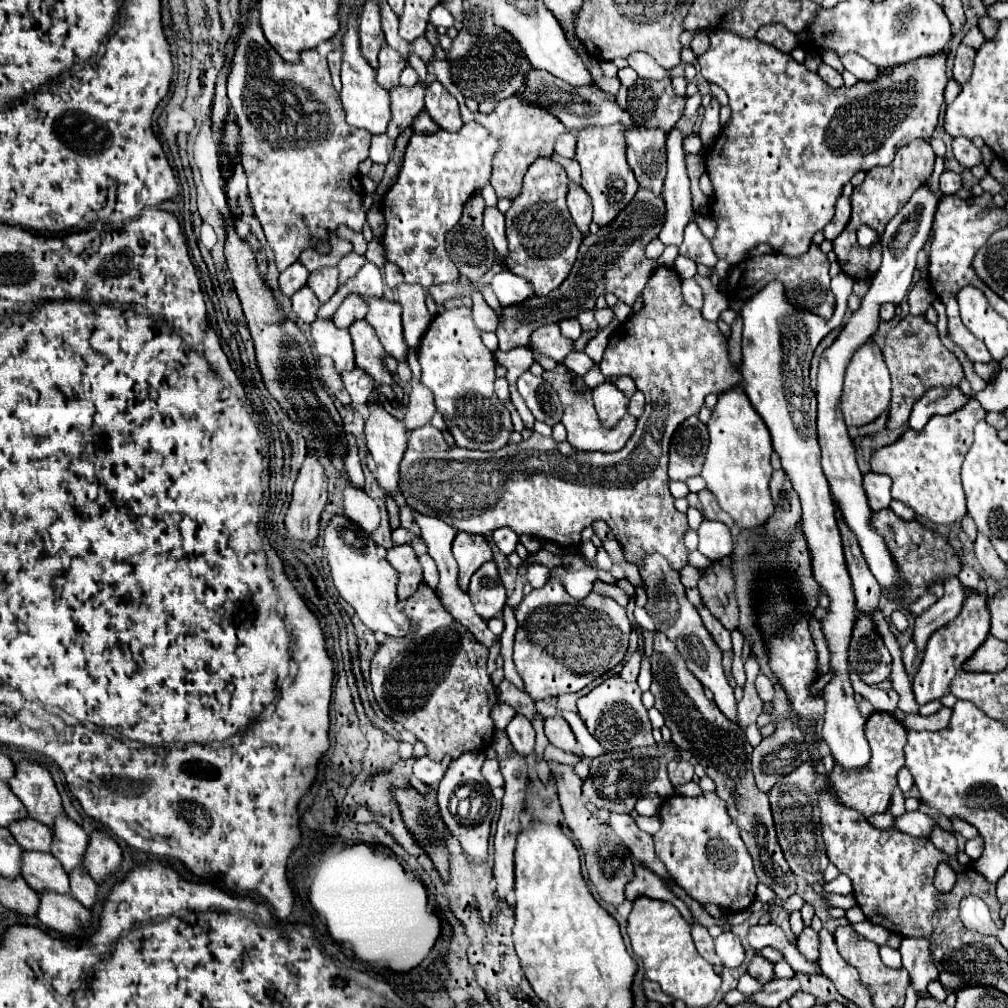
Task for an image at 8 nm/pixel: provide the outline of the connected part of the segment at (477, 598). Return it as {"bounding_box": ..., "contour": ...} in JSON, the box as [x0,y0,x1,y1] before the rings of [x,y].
{"bounding_box":[469,562,507,620],"contour":[[[495,562],[483,564],[483,568],[479,568],[473,574],[471,586],[469,586],[469,598],[473,602],[475,612],[481,618],[491,620],[501,614],[507,596],[505,596],[505,588],[499,580]]]}

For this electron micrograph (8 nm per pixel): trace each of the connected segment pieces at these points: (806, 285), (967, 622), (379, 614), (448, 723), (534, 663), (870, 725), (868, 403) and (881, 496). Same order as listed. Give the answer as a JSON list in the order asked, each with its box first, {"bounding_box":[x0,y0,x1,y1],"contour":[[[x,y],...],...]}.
[{"bounding_box":[725,244,835,320],"contour":[[[811,244],[811,248],[799,258],[789,258],[783,254],[777,254],[777,256],[763,254],[763,256],[749,256],[741,260],[739,264],[731,268],[725,280],[727,284],[725,292],[735,302],[747,302],[755,292],[759,292],[763,286],[767,286],[773,280],[779,280],[783,284],[785,296],[789,304],[793,304],[795,308],[823,316],[825,320],[831,318],[835,308],[835,298],[829,288],[829,260],[827,260],[827,254],[823,254],[817,244]]]},{"bounding_box":[913,592,989,706],"contour":[[[965,592],[965,602],[963,602],[963,612],[949,624],[937,628],[929,642],[927,648],[923,650],[923,658],[921,658],[921,666],[913,678],[913,692],[917,698],[917,704],[923,706],[927,702],[939,700],[941,696],[947,694],[949,682],[953,680],[953,676],[961,670],[963,662],[983,644],[983,640],[989,634],[989,610],[985,604],[985,594],[973,594],[973,592]]]},{"bounding_box":[325,516,409,636],"contour":[[[331,516],[325,526],[325,550],[331,568],[331,578],[339,596],[351,604],[363,624],[373,632],[383,632],[387,636],[405,636],[409,632],[409,620],[397,608],[397,576],[395,568],[385,558],[377,556],[377,546],[371,536],[361,530],[347,516]]]},{"bounding_box":[371,584,497,762],"contour":[[[419,584],[417,592],[407,600],[403,614],[413,618],[413,628],[405,640],[387,640],[379,646],[377,654],[371,660],[371,684],[375,700],[383,714],[387,714],[395,724],[413,732],[427,748],[427,756],[435,762],[441,762],[445,756],[457,760],[465,752],[479,752],[489,746],[493,740],[493,720],[489,716],[491,708],[497,702],[497,688],[491,684],[487,674],[489,650],[479,644],[467,628],[455,622],[443,604],[437,598],[437,592],[427,584]]]},{"bounding_box":[513,578,631,700],"contour":[[[549,578],[543,588],[525,596],[515,616],[519,628],[515,634],[513,662],[533,700],[583,690],[595,678],[621,664],[629,648],[631,622],[623,606],[597,592],[591,592],[585,600],[575,600],[557,578]]]},{"bounding_box":[827,712,905,816],"contour":[[[875,712],[867,724],[865,724],[865,738],[871,746],[871,762],[867,768],[861,768],[857,772],[847,772],[838,764],[835,764],[831,774],[827,774],[829,784],[835,788],[835,794],[843,804],[849,808],[855,808],[857,812],[871,816],[877,812],[885,812],[891,804],[893,788],[897,786],[897,772],[903,766],[903,744],[905,744],[905,732],[899,728],[899,722],[893,714]]]},{"bounding_box":[841,342,891,428],"contour":[[[867,342],[863,348],[859,348],[859,352],[855,352],[845,372],[845,386],[841,396],[841,410],[845,424],[857,428],[865,426],[877,420],[883,412],[887,412],[889,402],[891,402],[891,380],[889,380],[889,370],[881,356],[881,348],[875,342]]]},{"bounding_box":[863,472,891,512],"contour":[[[867,472],[863,476],[863,488],[869,498],[869,506],[873,512],[879,512],[883,508],[889,508],[891,504],[891,478],[885,474]]]}]

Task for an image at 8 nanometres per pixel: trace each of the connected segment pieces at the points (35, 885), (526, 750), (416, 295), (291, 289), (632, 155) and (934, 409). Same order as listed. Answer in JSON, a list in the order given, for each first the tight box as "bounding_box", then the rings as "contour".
[{"bounding_box":[23,852,69,894],"contour":[[[23,852],[23,880],[37,892],[37,894],[45,894],[45,892],[55,892],[55,894],[69,894],[69,876],[63,870],[63,866],[59,864],[59,860],[55,860],[55,856],[47,854],[43,856],[43,852]]]},{"bounding_box":[507,716,535,756],"contour":[[[515,716],[507,724],[507,736],[509,736],[515,752],[519,752],[521,756],[531,756],[533,754],[535,732],[533,732],[531,722],[525,716]]]},{"bounding_box":[397,284,433,348],"contour":[[[399,284],[397,286],[397,302],[403,306],[403,336],[409,348],[415,348],[429,328],[433,316],[425,306],[427,292],[419,284]]]},{"bounding_box":[279,264,309,298],"contour":[[[291,264],[291,268],[283,270],[279,276],[279,294],[285,298],[291,298],[299,288],[303,288],[307,284],[309,272],[299,264]]]},{"bounding_box":[627,130,665,194],"contour":[[[627,130],[627,162],[641,188],[661,194],[665,180],[665,132]]]},{"bounding_box":[909,388,967,432],"contour":[[[931,388],[931,392],[925,392],[925,396],[915,404],[911,418],[909,418],[909,428],[919,432],[925,428],[931,416],[945,416],[951,414],[967,404],[967,396],[961,390],[955,392],[943,392],[943,388]]]}]

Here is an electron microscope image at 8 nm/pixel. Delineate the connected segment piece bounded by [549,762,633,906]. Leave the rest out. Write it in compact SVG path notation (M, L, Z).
M549 762L551 772L555 774L555 782L557 782L557 790L559 790L559 802L565 814L565 822L571 828L571 832L575 834L575 838L579 840L583 854L585 854L585 866L587 866L587 874L589 880L593 882L593 886L597 888L599 896L613 906L619 906L625 900L625 886L633 880L633 858L631 852L627 850L627 846L611 832L611 828L607 824L601 824L599 820L593 818L593 814L585 808L585 802L581 798L581 778L575 774L573 766L567 764L559 764L559 762Z

